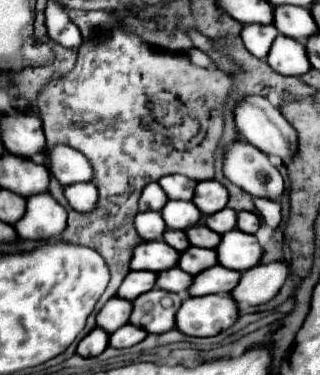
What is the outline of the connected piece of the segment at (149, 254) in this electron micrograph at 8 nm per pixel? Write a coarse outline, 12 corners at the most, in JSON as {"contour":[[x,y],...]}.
{"contour":[[166,242],[134,248],[132,270],[162,272],[178,266],[180,252]]}

